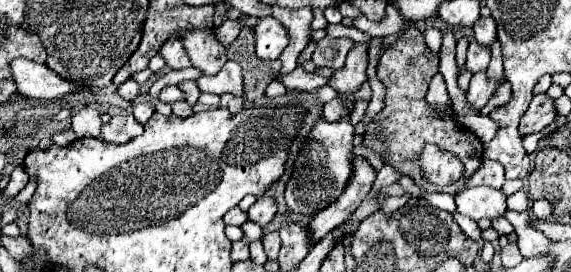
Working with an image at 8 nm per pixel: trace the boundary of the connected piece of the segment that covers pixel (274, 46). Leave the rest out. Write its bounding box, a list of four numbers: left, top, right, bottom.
[253,16,289,60]

